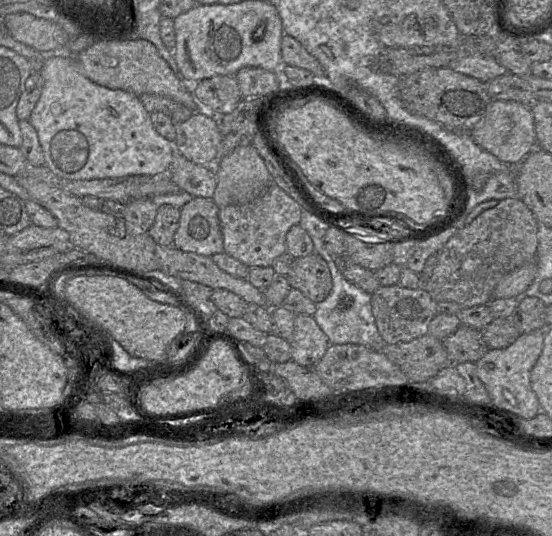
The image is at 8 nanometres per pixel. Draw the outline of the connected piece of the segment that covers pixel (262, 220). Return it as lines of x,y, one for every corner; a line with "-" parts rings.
274,183
260,197
249,204
228,205
219,208
224,252
248,268
272,266
274,260
286,252
286,234
292,226
299,224
301,214
302,207

